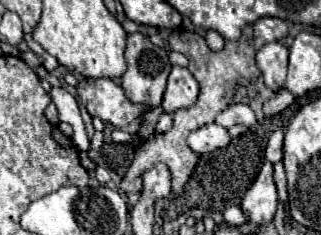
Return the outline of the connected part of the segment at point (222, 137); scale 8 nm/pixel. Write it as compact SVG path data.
M206 124L206 126L190 132L190 136L188 136L188 146L196 154L214 152L216 148L228 146L228 142L230 142L228 130L218 124Z

